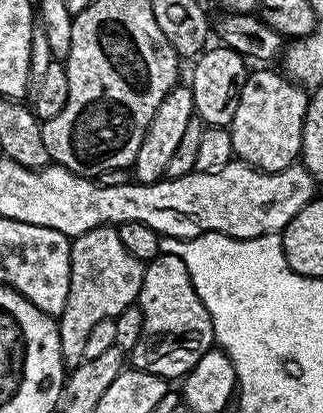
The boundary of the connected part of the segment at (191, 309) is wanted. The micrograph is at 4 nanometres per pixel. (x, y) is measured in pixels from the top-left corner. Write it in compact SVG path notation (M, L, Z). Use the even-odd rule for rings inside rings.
M160 253L147 263L139 305L143 312L143 336L139 336L139 344L131 351L136 369L166 380L181 380L208 350L214 349L211 316L191 284L187 264L179 256Z

